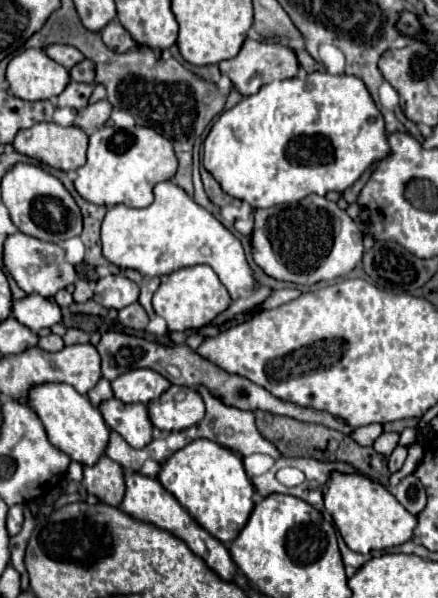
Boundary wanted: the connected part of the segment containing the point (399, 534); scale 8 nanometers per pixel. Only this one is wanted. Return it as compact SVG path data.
M332 471L324 493L324 505L326 511L332 515L334 525L346 545L358 553L370 553L402 545L404 541L412 539L412 531L418 523L418 519L410 515L384 485L360 473Z

